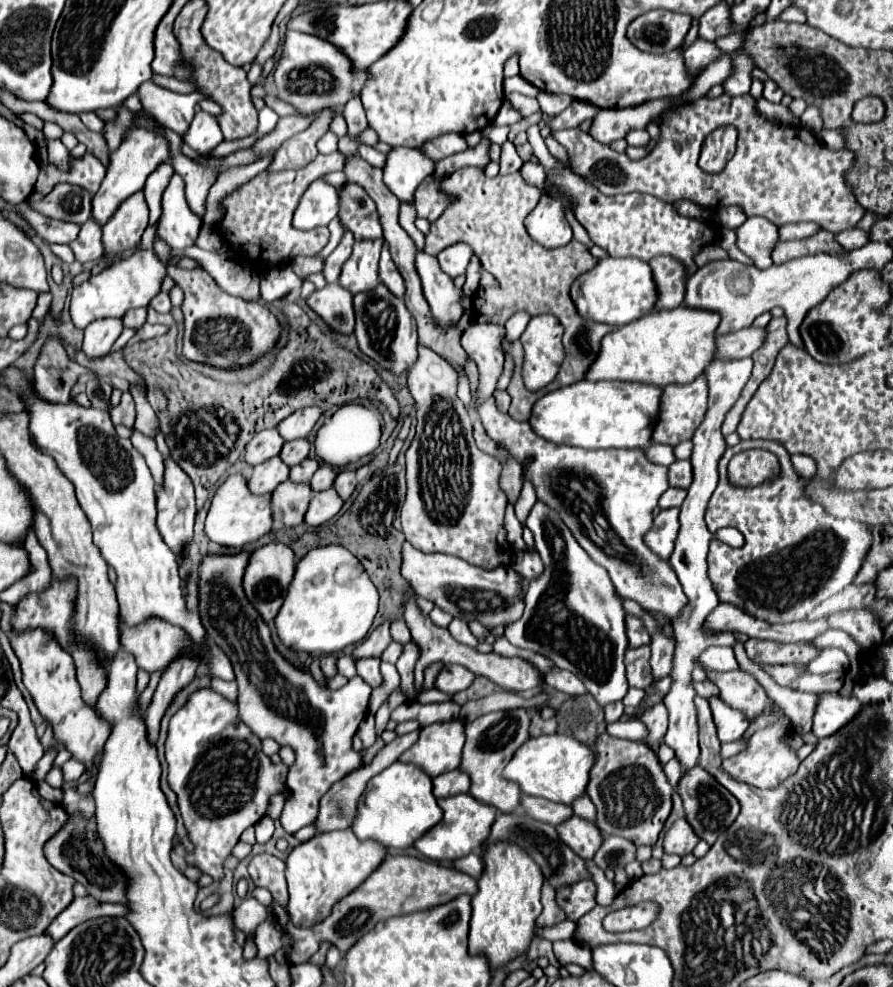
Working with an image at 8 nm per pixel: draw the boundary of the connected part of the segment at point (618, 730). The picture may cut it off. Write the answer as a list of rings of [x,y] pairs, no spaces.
[[[620,719],[616,723],[610,723],[606,733],[612,737],[620,737],[620,739],[642,741],[646,737],[646,725],[638,719]]]

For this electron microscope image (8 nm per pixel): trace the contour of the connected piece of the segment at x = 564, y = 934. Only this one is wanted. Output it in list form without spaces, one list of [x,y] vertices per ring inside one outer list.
[[[562,921],[562,923],[554,925],[554,927],[542,929],[542,931],[540,931],[540,937],[550,939],[550,941],[558,941],[558,939],[574,939],[574,931],[576,931],[576,923],[572,923],[572,921]]]

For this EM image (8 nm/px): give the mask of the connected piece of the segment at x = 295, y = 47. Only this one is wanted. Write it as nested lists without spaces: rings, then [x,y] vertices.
[[[288,31],[282,57],[278,59],[278,67],[274,71],[274,83],[278,97],[296,109],[330,109],[344,107],[352,97],[360,97],[362,83],[366,83],[366,71],[368,69],[354,71],[352,61],[336,45],[326,43],[326,39]]]

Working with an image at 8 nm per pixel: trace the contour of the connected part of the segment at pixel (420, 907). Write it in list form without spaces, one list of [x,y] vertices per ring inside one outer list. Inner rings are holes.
[[[390,855],[386,857],[386,863],[382,863],[358,889],[348,893],[344,899],[340,899],[332,907],[332,913],[322,923],[302,929],[302,927],[294,927],[288,921],[286,933],[292,937],[292,951],[288,955],[288,961],[290,965],[308,961],[318,951],[322,941],[336,945],[340,953],[346,955],[346,951],[362,935],[366,935],[378,921],[386,921],[388,917],[396,917],[396,915],[408,915],[414,911],[424,911],[428,907],[448,903],[462,893],[474,895],[476,879],[470,879],[468,875],[456,869],[430,863],[426,859],[418,859],[414,855]]]

